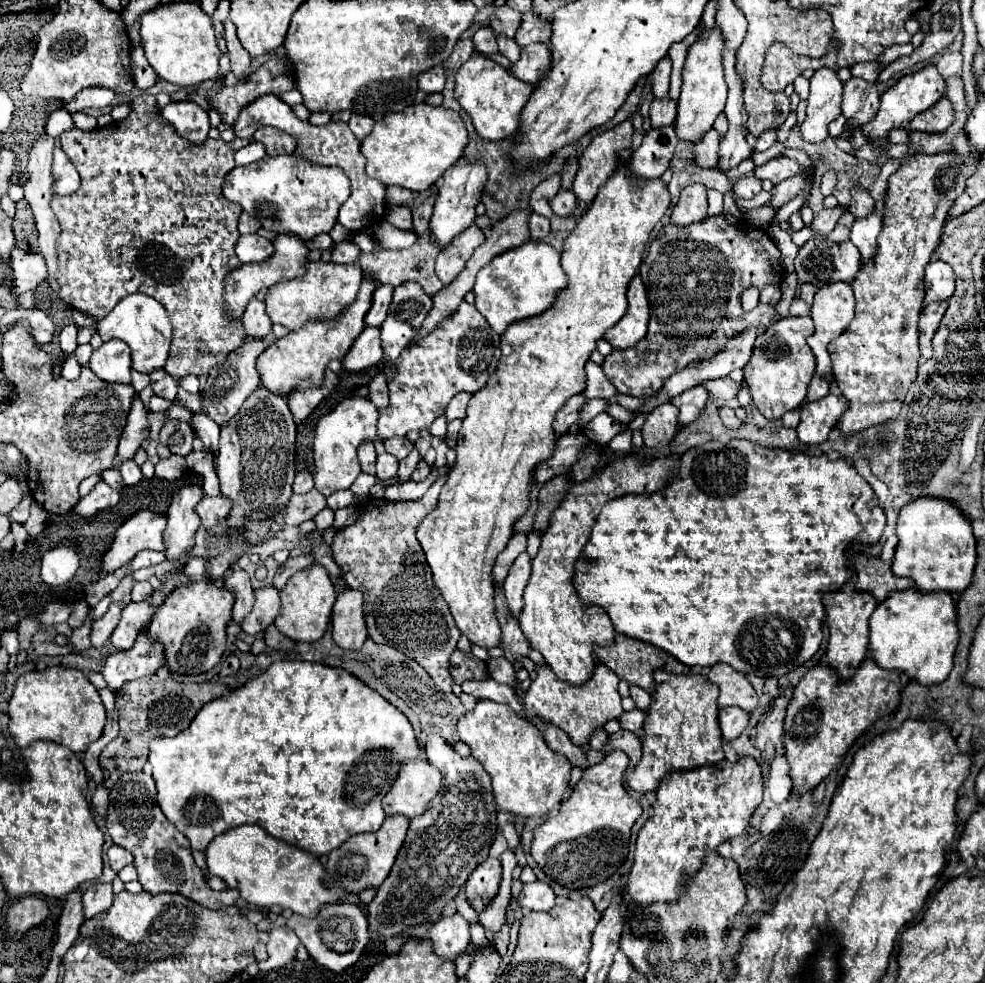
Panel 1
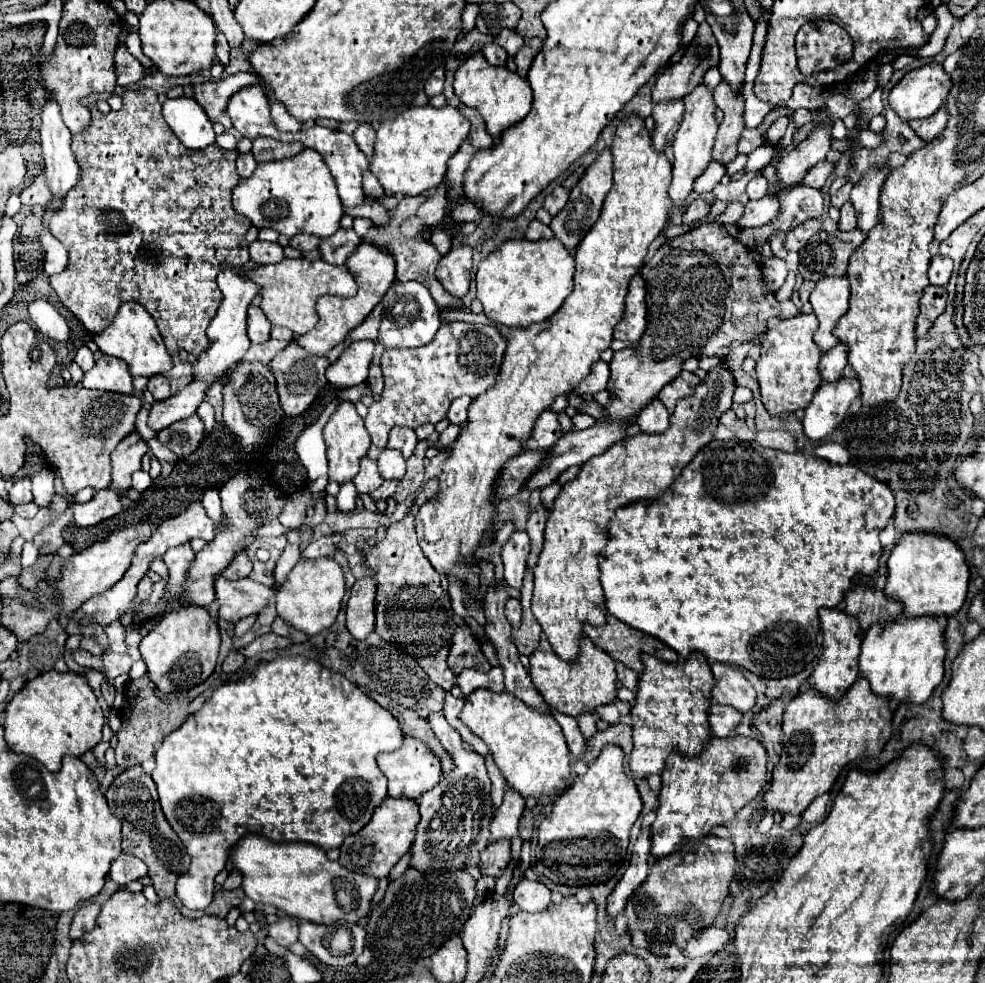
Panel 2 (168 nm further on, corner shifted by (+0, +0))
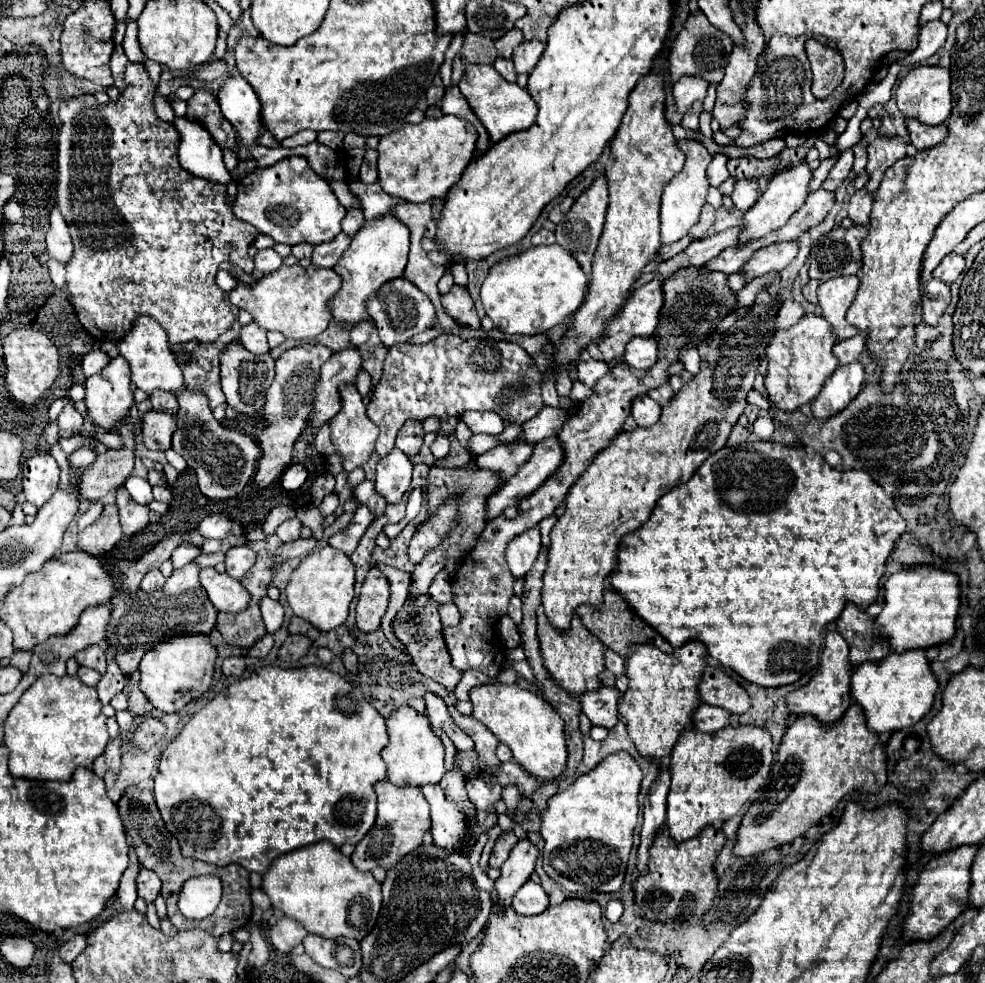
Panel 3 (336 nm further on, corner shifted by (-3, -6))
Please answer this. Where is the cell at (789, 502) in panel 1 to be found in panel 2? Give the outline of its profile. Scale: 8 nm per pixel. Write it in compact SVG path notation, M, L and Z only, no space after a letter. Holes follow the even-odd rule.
M713 440L711 444L707 444L683 470L685 476L679 476L673 484L667 489L673 488L671 491L665 491L657 500L651 500L651 502L635 502L633 506L627 506L627 508L621 508L615 512L615 518L611 522L611 538L607 542L607 548L605 548L605 554L603 554L603 592L605 592L605 604L607 604L607 610L619 618L621 622L645 632L645 634L651 634L655 638L659 638L661 642L665 642L667 646L671 646L681 658L687 658L693 650L695 652L701 652L705 654L705 658L713 658L713 660L719 660L719 662L725 662L725 664L735 664L735 666L741 666L741 668L747 668L749 672L761 676L761 678L787 678L787 676L793 676L793 674L799 674L809 662L813 662L817 656L819 656L819 648L817 648L817 632L820 631L818 612L819 608L835 608L841 604L845 592L853 586L853 580L859 578L859 576L873 576L879 568L879 558L881 558L881 542L879 542L879 532L887 526L887 522L893 518L895 514L895 496L893 492L889 490L887 484L875 480L873 476L861 472L859 468L851 466L851 464L831 464L823 458L817 458L813 454L807 454L807 452L779 452L779 450L771 450L771 448L763 448L761 444L757 444L755 440L751 442L745 442L745 440Z

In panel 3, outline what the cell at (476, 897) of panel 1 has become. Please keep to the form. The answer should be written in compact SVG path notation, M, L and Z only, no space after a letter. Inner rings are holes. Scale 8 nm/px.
M514 832L502 834L502 836L496 840L494 848L492 848L490 866L492 866L492 868L500 868L500 866L506 862L506 858L508 858L508 854L510 854L510 850L514 848L516 842L518 842L518 838L514 836Z

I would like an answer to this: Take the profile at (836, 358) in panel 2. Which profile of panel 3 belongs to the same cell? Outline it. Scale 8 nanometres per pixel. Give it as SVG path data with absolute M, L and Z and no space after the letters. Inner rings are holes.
M856 334L854 338L836 342L836 346L834 346L834 356L838 358L838 364L840 364L840 366L846 366L846 364L858 360L858 356L860 356L862 350L864 350L864 342L866 342L866 336L862 336L862 334Z

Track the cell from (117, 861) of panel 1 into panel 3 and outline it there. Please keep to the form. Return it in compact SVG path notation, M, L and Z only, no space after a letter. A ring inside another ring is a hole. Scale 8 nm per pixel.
M140 866L136 876L136 888L138 888L138 896L142 896L146 902L152 902L160 892L160 878L156 876L156 872Z

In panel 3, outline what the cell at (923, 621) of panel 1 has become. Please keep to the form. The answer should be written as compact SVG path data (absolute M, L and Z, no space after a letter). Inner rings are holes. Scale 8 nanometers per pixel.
M906 650L892 652L880 664L866 662L852 672L852 696L862 706L866 714L868 728L874 732L896 732L900 728L916 724L932 708L934 694L938 690L936 674L932 672L926 650Z

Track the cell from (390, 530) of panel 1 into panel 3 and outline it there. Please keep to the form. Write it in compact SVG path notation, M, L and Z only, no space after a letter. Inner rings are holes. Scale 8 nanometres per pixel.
M420 594L416 598L412 596L412 600L406 600L406 604L402 606L402 610L396 614L396 618L392 622L392 630L402 644L414 644L412 664L418 668L418 672L422 676L442 684L448 690L456 688L456 684L462 678L462 672L450 664L450 654L448 654L448 648L444 642L442 622L440 622L440 614L438 614L438 602L434 602L434 598L430 594Z

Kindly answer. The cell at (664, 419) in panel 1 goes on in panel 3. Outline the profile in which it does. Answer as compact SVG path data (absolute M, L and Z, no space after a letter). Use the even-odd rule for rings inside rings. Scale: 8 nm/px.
M640 396L636 404L632 404L632 418L640 428L650 428L654 426L662 416L660 404L656 404L650 396Z

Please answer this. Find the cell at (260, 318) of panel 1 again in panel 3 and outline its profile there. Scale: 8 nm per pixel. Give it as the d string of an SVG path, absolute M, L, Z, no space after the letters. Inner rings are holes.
M250 322L250 324L242 326L242 330L240 330L240 342L252 354L266 354L270 350L266 334L268 332L264 328L260 328L256 322Z

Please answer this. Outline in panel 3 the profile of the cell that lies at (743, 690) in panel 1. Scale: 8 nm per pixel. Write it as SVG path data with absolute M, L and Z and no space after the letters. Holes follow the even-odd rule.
M708 666L704 670L698 692L700 692L702 702L720 706L738 716L752 708L752 700L748 692L732 676L728 676L722 668Z

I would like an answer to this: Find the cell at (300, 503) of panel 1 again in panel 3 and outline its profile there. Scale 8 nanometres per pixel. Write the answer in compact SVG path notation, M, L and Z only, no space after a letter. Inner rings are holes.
M290 518L286 522L282 522L278 528L276 528L276 536L282 540L282 542L292 542L296 538L300 538L300 528L302 528L302 522L298 518Z

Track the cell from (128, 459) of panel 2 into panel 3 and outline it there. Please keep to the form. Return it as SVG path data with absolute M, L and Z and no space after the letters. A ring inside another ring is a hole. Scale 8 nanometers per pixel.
M118 488L116 492L116 506L118 506L118 512L120 512L120 524L122 524L122 530L126 536L132 536L136 534L138 530L142 530L150 520L148 520L148 506L142 506L142 504L136 504L126 488Z

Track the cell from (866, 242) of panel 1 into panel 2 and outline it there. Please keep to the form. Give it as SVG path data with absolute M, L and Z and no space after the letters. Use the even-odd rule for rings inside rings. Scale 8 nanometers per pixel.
M887 166L867 170L851 190L851 202L857 210L857 228L869 232L877 224L879 192L887 176Z

